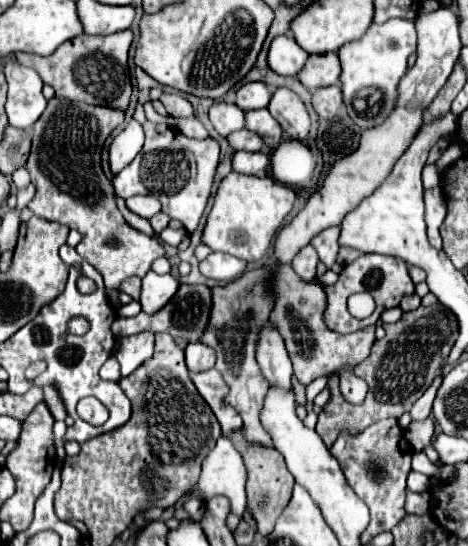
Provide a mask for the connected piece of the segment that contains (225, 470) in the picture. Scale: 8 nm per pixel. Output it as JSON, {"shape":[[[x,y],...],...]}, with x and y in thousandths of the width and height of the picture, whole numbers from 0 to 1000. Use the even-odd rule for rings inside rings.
{"shape":[[[466,802],[457,824],[436,839],[427,879],[410,901],[432,901],[436,916],[474,905],[491,916],[491,934],[517,945],[526,930],[526,853],[491,802]]]}

